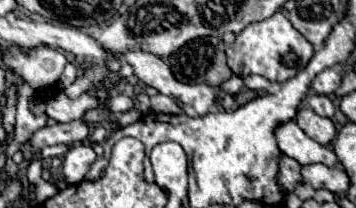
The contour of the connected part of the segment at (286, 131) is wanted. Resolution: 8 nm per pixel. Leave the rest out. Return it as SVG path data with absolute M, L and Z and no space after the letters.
M294 120L276 128L276 140L278 140L278 148L286 156L300 162L302 166L304 164L324 164L330 168L338 166L338 158L334 150L330 146L322 146L312 138L308 138Z

